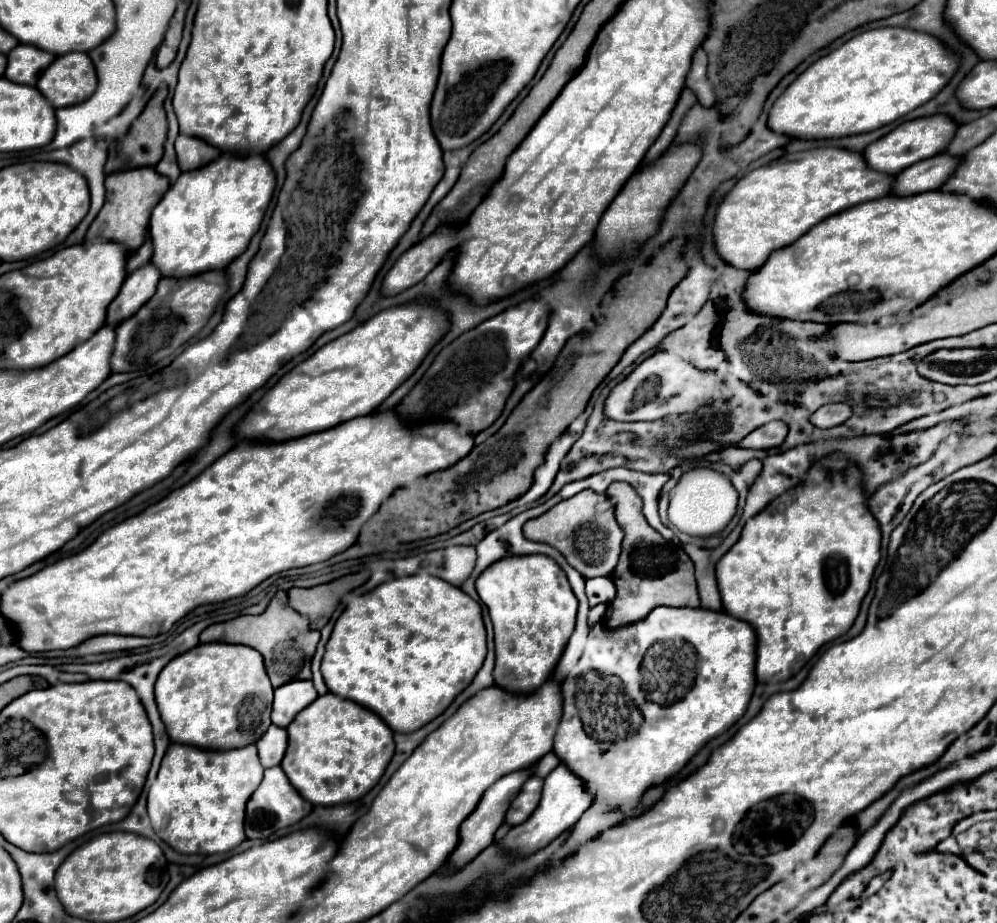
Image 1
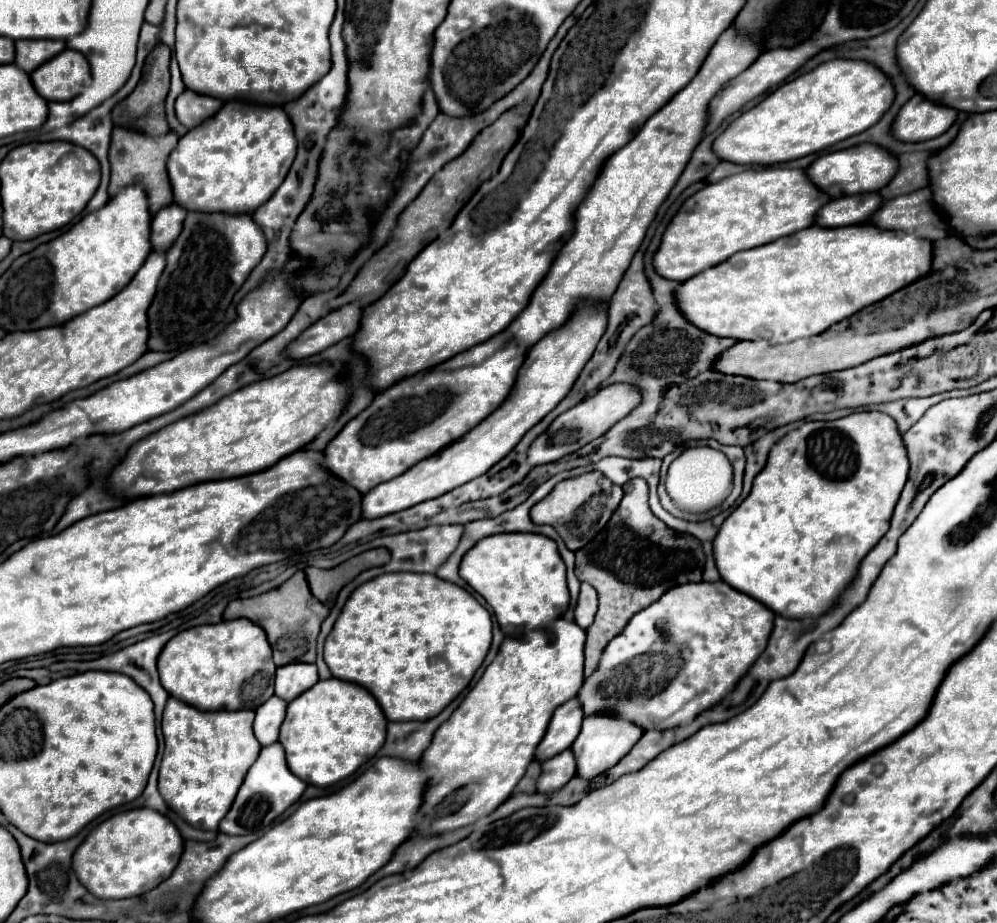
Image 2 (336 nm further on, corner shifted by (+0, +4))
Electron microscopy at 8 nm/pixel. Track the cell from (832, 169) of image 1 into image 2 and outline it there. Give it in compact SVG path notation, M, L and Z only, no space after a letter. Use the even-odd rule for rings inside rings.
M802 169L742 171L706 185L688 197L670 221L654 253L654 271L670 281L686 281L738 251L754 249L810 227L816 211L828 201L830 197L816 189Z

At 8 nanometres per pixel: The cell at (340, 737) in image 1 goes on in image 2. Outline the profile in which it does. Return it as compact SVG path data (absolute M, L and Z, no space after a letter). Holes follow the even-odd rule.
M332 677L318 681L310 691L288 703L286 719L280 727L280 743L294 775L308 785L328 787L352 775L378 753L386 739L386 725L388 721L378 701L364 687Z

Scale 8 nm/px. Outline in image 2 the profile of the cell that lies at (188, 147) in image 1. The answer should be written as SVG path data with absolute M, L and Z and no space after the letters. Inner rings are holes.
M186 89L176 99L176 115L182 125L192 129L202 121L206 121L208 117L212 117L222 107L222 103L224 103L222 99L214 99L210 95L198 95L196 91Z

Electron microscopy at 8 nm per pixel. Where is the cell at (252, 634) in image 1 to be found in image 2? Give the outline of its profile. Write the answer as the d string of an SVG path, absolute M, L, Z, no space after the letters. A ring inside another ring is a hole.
M296 571L288 581L284 581L280 587L270 589L262 595L250 597L250 599L234 599L224 611L224 619L238 619L246 617L266 629L268 641L274 649L274 663L278 667L288 663L314 663L316 659L316 637L320 633L320 623L326 619L328 609L314 599L310 593L310 587L306 583L306 573ZM292 629L294 629L294 647L292 647ZM294 653L294 657L292 657Z

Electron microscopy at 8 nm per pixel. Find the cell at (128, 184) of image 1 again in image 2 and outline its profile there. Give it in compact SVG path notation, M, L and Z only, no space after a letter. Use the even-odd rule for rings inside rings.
M114 127L110 155L108 155L110 165L112 165L112 179L110 179L110 187L108 187L110 197L114 197L120 189L128 187L128 185L142 183L144 191L148 193L152 213L170 205L172 203L172 185L170 185L168 171L166 171L166 159L176 145L178 145L178 135L174 135L174 131L168 131L162 137L150 137L150 135L142 135L138 131Z

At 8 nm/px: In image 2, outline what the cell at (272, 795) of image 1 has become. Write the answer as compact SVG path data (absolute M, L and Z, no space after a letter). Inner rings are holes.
M272 743L270 747L262 747L256 763L248 769L246 779L240 785L240 791L232 803L232 809L220 821L218 831L226 835L248 835L250 831L252 833L264 831L278 815L282 815L292 803L300 799L304 789L306 789L306 783L302 783L302 779L290 773L284 759L282 745Z

